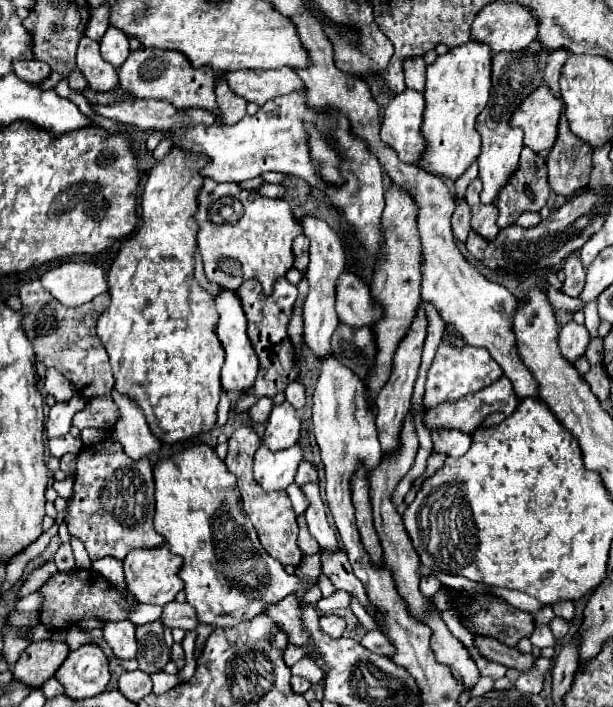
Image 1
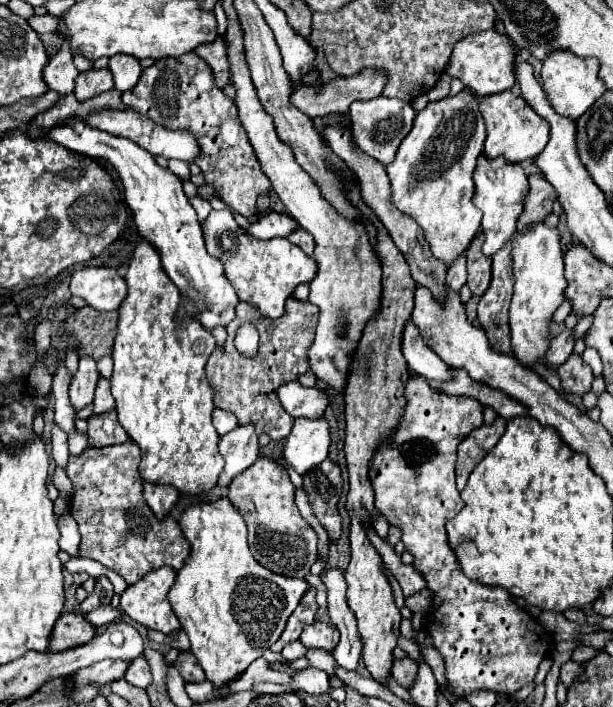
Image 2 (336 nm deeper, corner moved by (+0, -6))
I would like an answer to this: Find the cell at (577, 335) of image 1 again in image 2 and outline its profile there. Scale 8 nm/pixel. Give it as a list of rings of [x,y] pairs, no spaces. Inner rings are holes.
[[[571,355],[563,365],[557,367],[557,373],[561,377],[561,385],[569,393],[583,395],[591,389],[593,381],[593,371],[591,367],[581,359],[581,355]]]

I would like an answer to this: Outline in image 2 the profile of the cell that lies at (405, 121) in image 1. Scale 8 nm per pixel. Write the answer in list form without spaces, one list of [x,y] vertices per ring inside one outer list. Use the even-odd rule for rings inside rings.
[[[375,97],[369,101],[355,101],[351,105],[349,117],[351,117],[351,131],[355,143],[373,159],[381,161],[383,165],[391,163],[395,157],[395,151],[399,149],[399,143],[405,139],[405,135],[413,127],[415,109],[407,101],[399,99],[387,99],[387,97]]]

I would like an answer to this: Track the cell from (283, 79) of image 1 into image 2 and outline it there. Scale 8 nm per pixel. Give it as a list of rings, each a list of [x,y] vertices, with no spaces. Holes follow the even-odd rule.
[[[363,71],[355,77],[335,77],[333,81],[329,83],[321,83],[321,85],[299,85],[293,93],[291,93],[291,103],[301,109],[305,115],[309,115],[311,119],[313,117],[327,117],[327,115],[333,115],[333,113],[343,113],[347,115],[349,111],[349,105],[353,101],[367,101],[367,99],[373,99],[377,95],[381,95],[383,91],[383,85],[387,83],[387,77],[381,73],[381,71]]]

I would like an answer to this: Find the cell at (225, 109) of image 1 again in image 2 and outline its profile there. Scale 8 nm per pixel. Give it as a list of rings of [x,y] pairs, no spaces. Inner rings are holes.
[[[219,37],[215,43],[211,45],[199,45],[195,51],[205,63],[209,63],[209,67],[213,69],[215,75],[215,83],[219,89],[223,89],[225,85],[231,85],[231,67],[229,67],[229,59],[227,59],[227,47],[223,37]]]

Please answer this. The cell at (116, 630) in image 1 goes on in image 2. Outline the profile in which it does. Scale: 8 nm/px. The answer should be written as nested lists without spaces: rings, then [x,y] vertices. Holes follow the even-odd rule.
[[[139,655],[139,659],[133,659],[125,671],[125,681],[129,681],[135,687],[145,689],[151,683],[151,673],[149,673],[149,665],[145,661],[143,655]]]

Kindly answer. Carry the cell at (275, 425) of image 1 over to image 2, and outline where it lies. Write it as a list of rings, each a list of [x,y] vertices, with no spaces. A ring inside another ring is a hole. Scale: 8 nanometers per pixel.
[[[289,381],[277,391],[283,409],[293,417],[319,419],[327,407],[327,397],[315,387],[303,387],[299,381]]]

